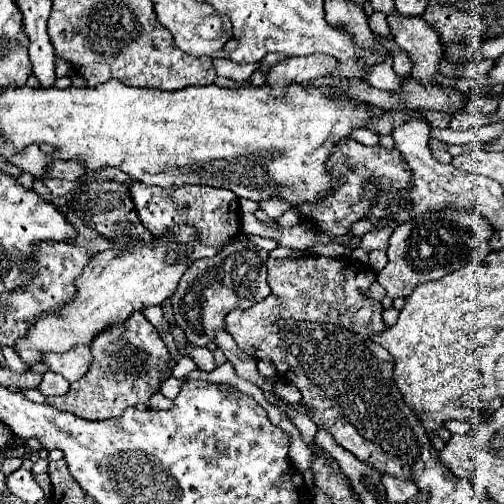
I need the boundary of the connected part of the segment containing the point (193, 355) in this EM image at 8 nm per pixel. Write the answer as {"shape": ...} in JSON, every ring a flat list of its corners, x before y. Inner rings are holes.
{"shape":[[186,341,186,343,182,345,182,351,184,351,184,355,188,355,188,357,196,363,196,367,198,367,200,371,210,373,210,371,216,369,214,355,212,355,212,351,210,351,208,347,196,347,196,345,192,345,192,343]]}

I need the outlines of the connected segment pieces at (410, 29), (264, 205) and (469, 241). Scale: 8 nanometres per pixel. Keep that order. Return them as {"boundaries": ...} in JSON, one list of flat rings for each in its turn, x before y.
{"boundaries":[[[398,11,388,15,388,25,394,33,394,41,412,61,412,79,424,87,442,87,434,77,438,73,438,61,442,59,438,33,422,17,404,17]],[[266,199,266,201,260,201,260,209,262,209,272,221,276,221,284,211,290,209,290,205,284,203,284,201,280,201,280,199]],[[434,211,424,213,420,221,402,223,390,235,388,265,378,273,378,283,388,291,390,299,408,297,420,283,436,281,468,263,488,255,488,237,492,229,478,211]]]}

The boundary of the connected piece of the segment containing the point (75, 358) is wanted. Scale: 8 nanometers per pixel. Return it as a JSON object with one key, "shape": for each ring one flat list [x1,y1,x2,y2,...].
{"shape":[[76,345,66,353,44,353,42,363,48,367,48,371,62,375,66,381,80,379,88,367,90,367,92,355,86,345]]}

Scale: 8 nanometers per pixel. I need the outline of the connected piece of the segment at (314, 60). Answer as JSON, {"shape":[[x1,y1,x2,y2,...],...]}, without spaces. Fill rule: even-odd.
{"shape":[[306,55,306,57,288,57,280,61,266,73,266,83,272,87,276,97,284,95,288,85,306,83,310,79,322,79,336,71,336,59,328,55]]}

